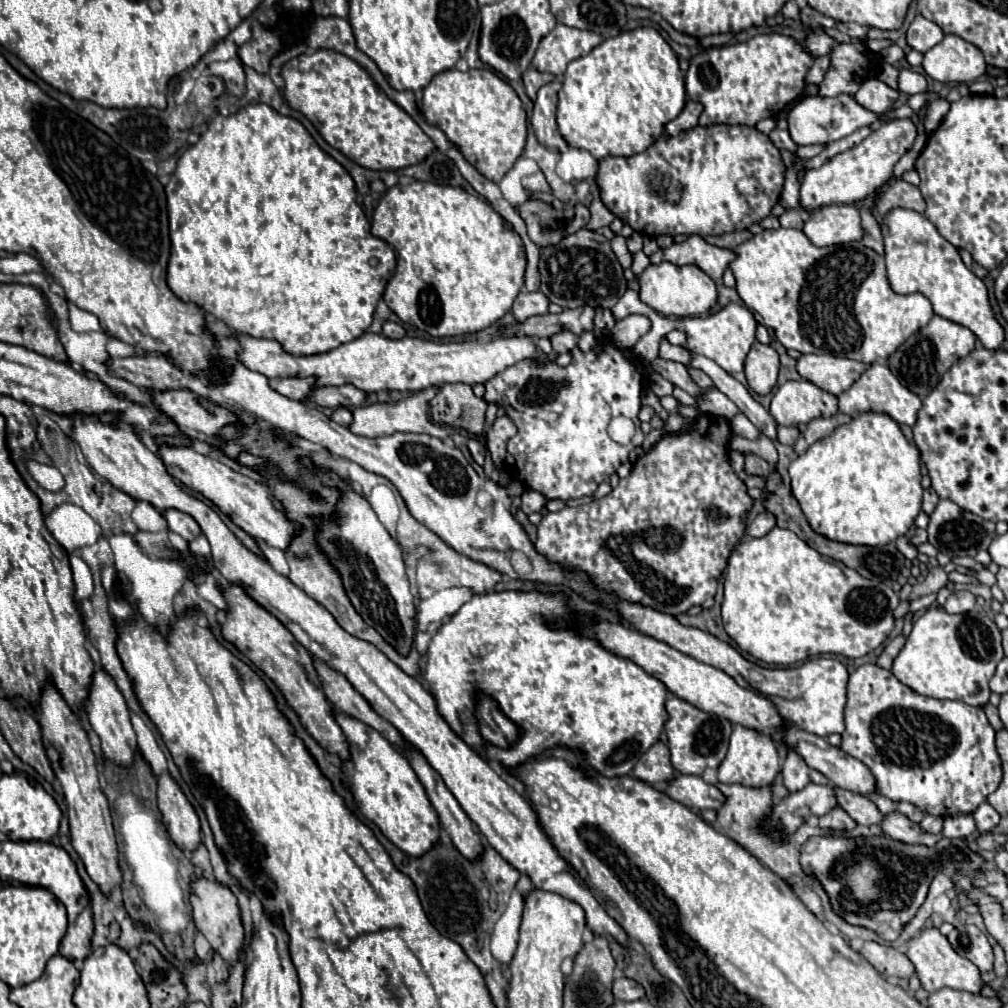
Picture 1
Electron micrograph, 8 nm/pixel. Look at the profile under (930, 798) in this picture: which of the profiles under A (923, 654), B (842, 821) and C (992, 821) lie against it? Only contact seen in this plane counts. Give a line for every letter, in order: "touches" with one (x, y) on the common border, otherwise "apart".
A: touches (931, 696)
B: apart
C: touches (978, 806)

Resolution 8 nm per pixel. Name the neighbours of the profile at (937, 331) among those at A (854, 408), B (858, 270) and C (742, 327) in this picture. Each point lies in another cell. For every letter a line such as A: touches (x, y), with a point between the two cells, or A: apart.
A: touches (901, 382)
B: touches (909, 336)
C: apart

